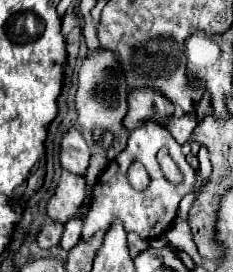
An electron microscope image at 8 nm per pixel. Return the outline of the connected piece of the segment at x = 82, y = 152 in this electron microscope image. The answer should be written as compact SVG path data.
M73 128L63 136L61 142L61 166L71 174L85 176L89 168L89 146L85 138Z

